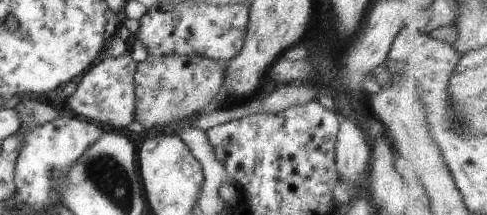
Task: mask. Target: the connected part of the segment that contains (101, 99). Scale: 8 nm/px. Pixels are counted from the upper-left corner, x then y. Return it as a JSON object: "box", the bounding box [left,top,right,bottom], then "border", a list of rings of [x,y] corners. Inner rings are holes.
{"box":[64,54,136,127],"border":[[[129,54],[101,57],[76,80],[76,88],[64,101],[66,108],[90,121],[110,127],[126,127],[133,119],[133,97],[136,62]]]}

